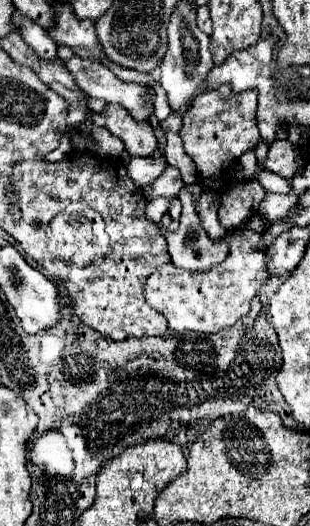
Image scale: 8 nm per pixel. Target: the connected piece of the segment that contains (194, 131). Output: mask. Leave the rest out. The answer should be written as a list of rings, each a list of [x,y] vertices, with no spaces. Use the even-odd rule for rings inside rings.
[[[219,85],[217,89],[203,91],[183,117],[183,127],[179,131],[185,151],[197,163],[197,172],[200,179],[223,175],[229,169],[229,163],[235,163],[245,151],[253,149],[259,143],[259,129],[255,119],[257,109],[257,93],[243,91],[233,93],[231,85]]]

